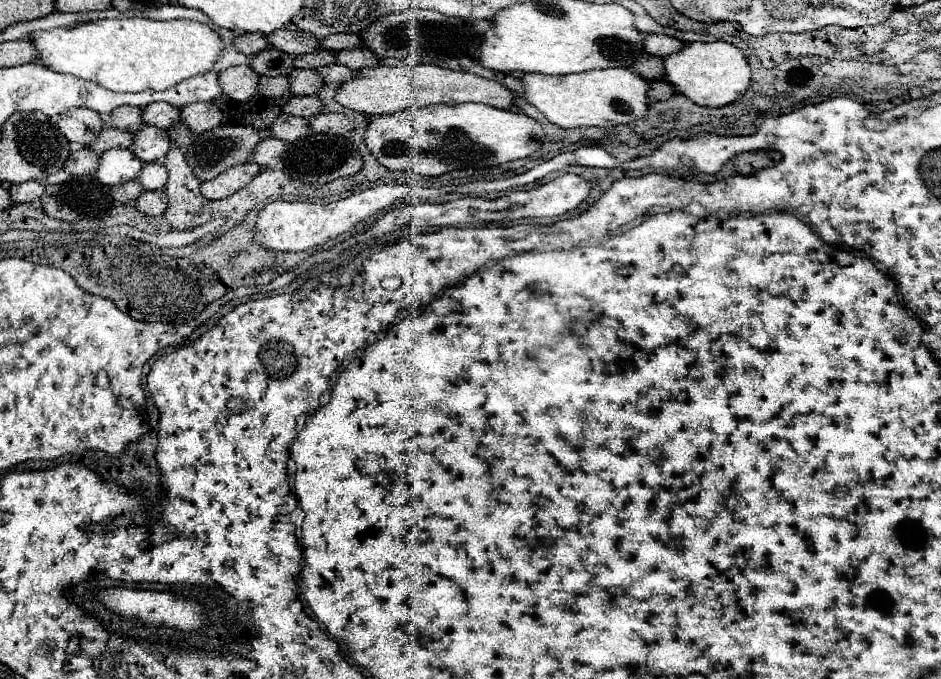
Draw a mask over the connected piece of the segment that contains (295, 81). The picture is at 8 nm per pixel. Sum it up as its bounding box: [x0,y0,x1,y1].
[289,70,323,96]

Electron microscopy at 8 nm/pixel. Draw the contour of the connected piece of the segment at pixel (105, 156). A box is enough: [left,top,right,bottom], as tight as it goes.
[97,148,143,184]

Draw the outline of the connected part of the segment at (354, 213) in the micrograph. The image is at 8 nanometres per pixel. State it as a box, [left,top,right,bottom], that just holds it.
[255,184,393,250]

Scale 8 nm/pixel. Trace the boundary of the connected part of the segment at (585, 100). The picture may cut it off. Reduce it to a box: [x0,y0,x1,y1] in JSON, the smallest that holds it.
[521,68,649,128]

